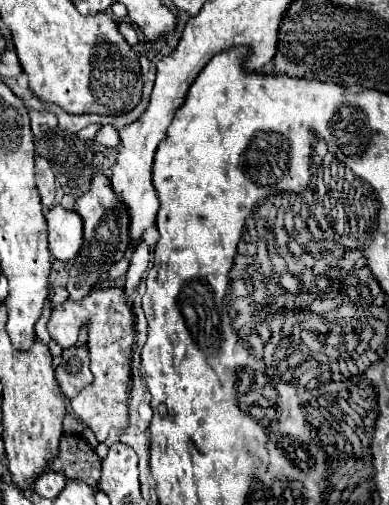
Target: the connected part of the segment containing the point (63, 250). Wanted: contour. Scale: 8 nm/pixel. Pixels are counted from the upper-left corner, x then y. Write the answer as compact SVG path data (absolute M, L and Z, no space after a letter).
M53 205L47 211L49 225L49 251L59 261L75 259L83 243L83 221L75 211L65 211L61 205Z

